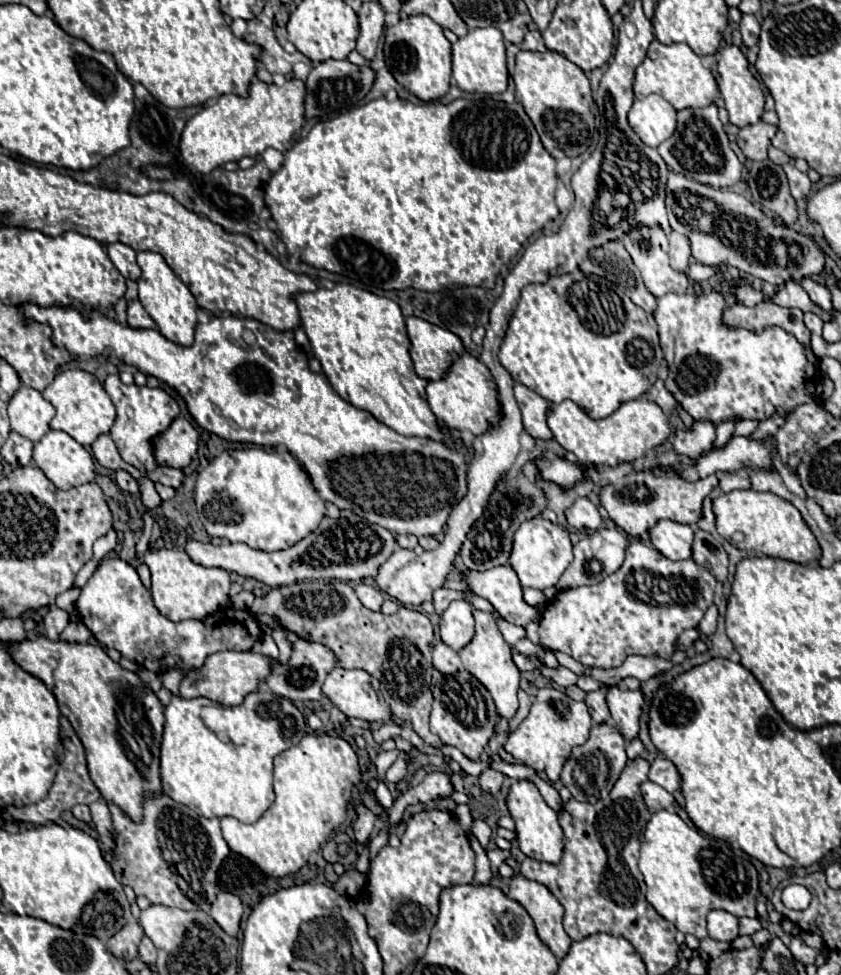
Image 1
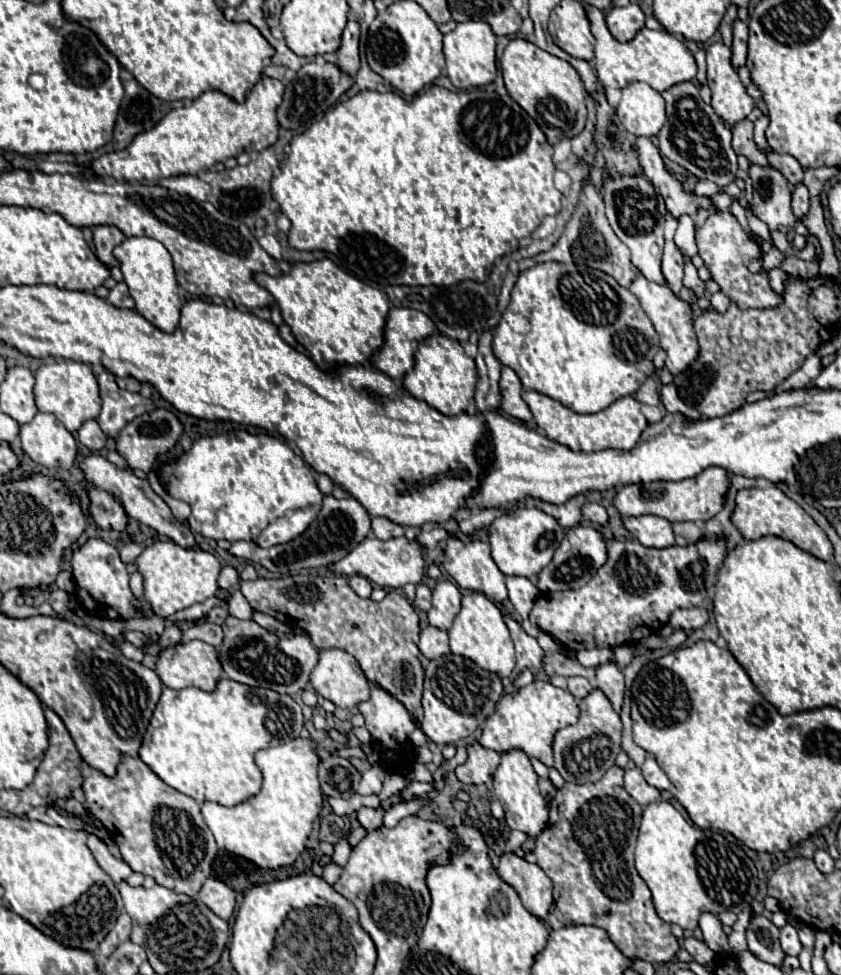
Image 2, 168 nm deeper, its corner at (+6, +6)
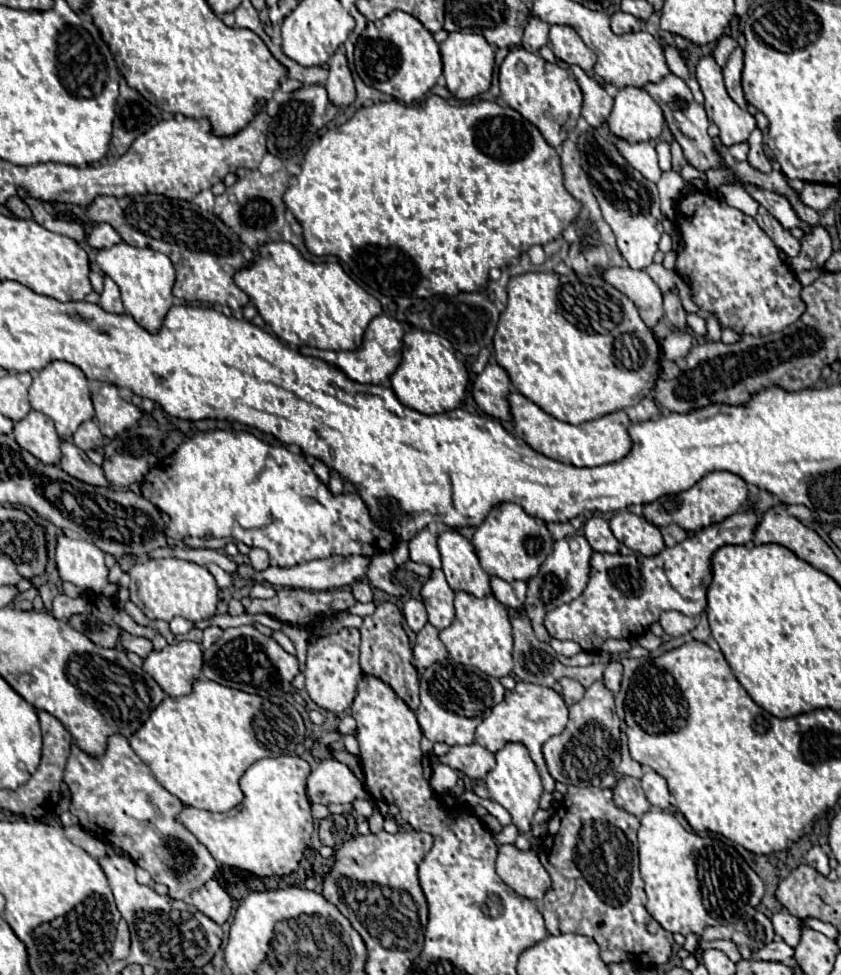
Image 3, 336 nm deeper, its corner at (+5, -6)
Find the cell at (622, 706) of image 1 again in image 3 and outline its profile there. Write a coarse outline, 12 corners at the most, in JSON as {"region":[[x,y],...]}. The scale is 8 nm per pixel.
{"region":[[610,662],[604,670],[604,686],[618,694],[622,666]]}

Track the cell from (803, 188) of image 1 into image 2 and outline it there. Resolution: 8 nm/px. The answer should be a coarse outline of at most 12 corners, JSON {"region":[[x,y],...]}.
{"region":[[803,184],[793,188],[791,208],[803,220],[809,212],[809,192]]}

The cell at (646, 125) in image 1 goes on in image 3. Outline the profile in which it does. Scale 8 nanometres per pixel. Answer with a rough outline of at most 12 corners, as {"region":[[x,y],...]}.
{"region":[[646,90],[614,96],[610,130],[630,142],[654,142],[664,128]]}

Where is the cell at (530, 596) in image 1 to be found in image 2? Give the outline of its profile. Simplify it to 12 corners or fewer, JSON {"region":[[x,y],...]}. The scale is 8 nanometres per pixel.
{"region":[[507,576],[509,600],[523,618],[539,596],[537,586],[523,576]]}

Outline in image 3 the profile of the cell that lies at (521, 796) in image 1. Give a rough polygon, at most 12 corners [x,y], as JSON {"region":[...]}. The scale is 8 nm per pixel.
{"region":[[510,742],[488,772],[492,800],[530,830],[542,782],[528,750]]}

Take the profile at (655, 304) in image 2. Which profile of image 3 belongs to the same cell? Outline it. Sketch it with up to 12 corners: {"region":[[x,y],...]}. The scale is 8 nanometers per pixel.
{"region":[[608,268],[604,280],[636,302],[654,328],[664,318],[662,292],[646,272]]}

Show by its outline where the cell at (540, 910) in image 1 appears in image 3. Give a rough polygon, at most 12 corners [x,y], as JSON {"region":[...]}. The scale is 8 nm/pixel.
{"region":[[500,846],[496,872],[516,894],[540,902],[552,886],[532,850]]}

